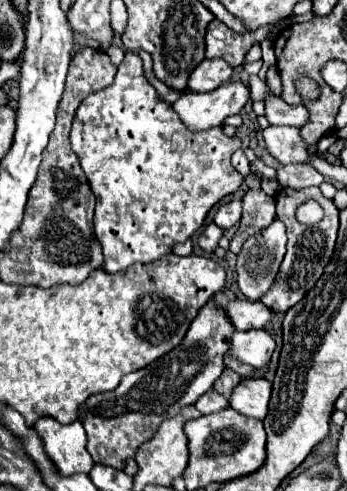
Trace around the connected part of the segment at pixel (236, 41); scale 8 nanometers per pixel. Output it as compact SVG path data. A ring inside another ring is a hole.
M211 20L205 34L205 58L223 58L233 68L241 66L249 48L271 36L273 24L265 24L255 32L237 34L219 20Z

